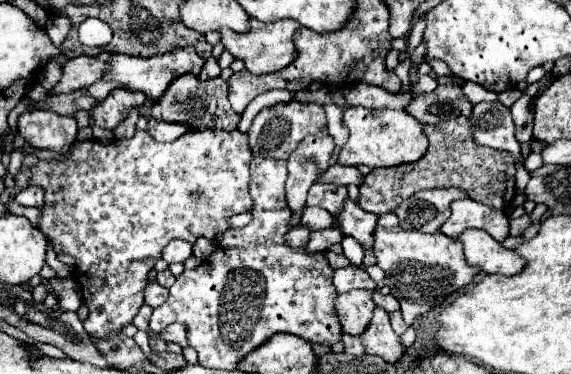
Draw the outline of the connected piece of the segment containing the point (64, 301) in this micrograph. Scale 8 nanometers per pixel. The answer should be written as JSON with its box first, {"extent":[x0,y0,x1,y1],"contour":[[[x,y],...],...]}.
{"extent":[51,277,83,311],"contour":[[[55,277],[55,279],[51,279],[51,285],[55,289],[55,295],[59,297],[61,309],[65,309],[65,311],[77,311],[79,309],[79,305],[83,303],[81,287],[77,285],[77,281],[73,277],[67,277],[67,279]]]}

